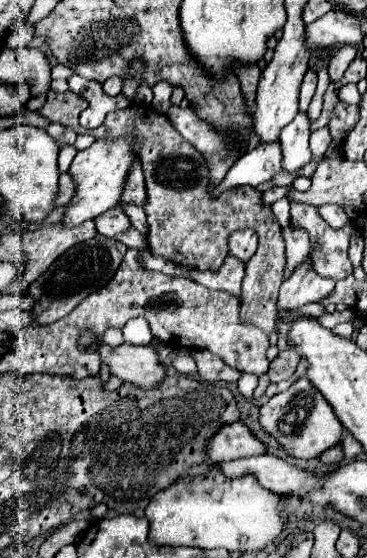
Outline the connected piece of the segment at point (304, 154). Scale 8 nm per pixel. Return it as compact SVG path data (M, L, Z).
M297 113L297 117L281 129L281 147L283 147L283 169L297 171L311 161L309 151L309 129L311 121L307 113Z

